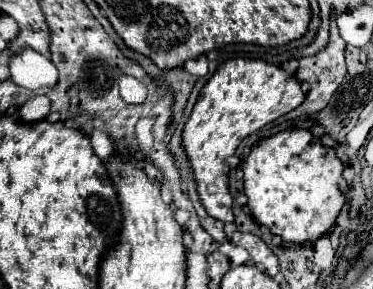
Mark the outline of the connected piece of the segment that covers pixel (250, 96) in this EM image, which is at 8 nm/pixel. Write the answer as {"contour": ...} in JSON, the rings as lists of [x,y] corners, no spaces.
{"contour":[[[230,58],[220,64],[208,84],[202,88],[198,102],[184,126],[182,142],[194,168],[198,194],[206,212],[222,222],[234,222],[232,196],[228,192],[226,160],[234,154],[242,138],[256,132],[264,124],[294,110],[304,100],[302,86],[296,76],[276,64],[258,58]]]}

